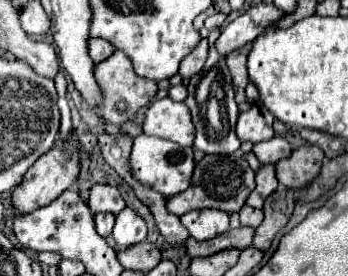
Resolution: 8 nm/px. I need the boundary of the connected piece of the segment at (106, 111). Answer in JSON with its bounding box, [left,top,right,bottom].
[94,51,158,125]

